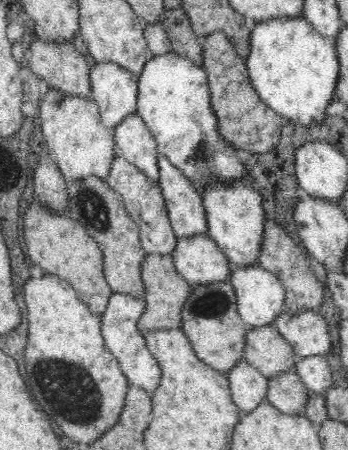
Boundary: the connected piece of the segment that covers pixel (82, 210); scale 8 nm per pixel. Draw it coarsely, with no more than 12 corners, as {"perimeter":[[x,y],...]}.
{"perimeter":[[95,175],[67,181],[64,214],[103,252],[115,293],[141,299],[146,251],[123,198]]}

